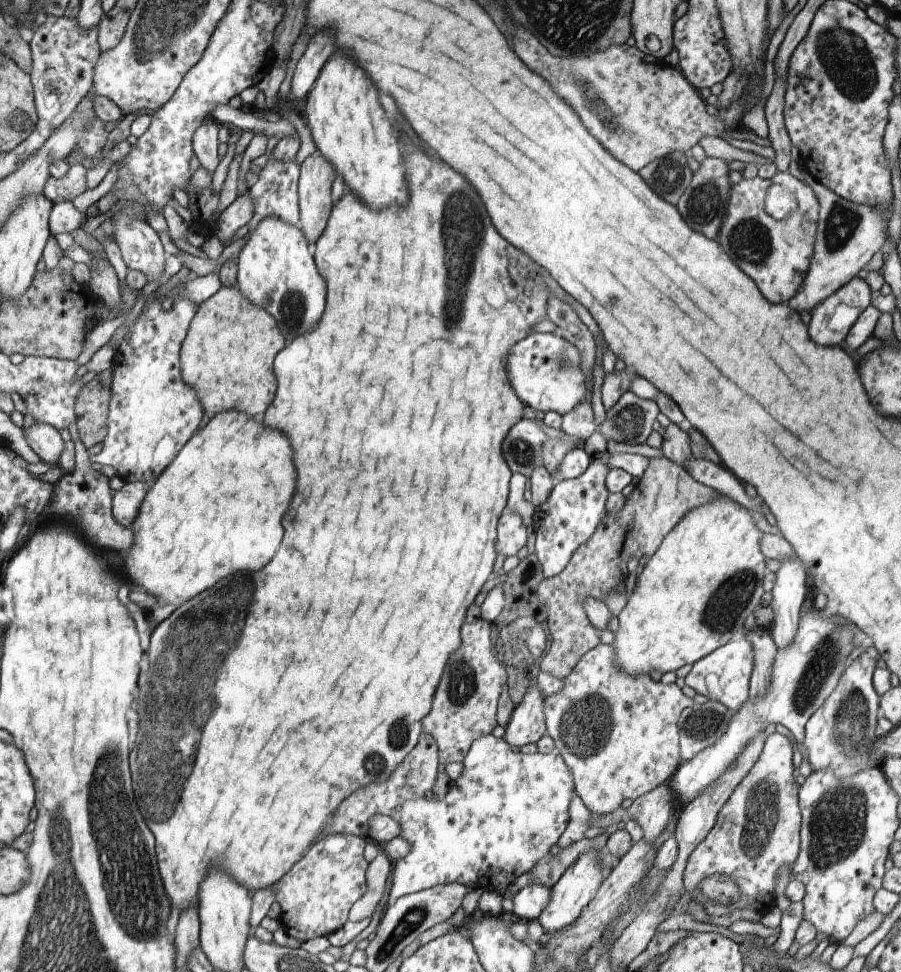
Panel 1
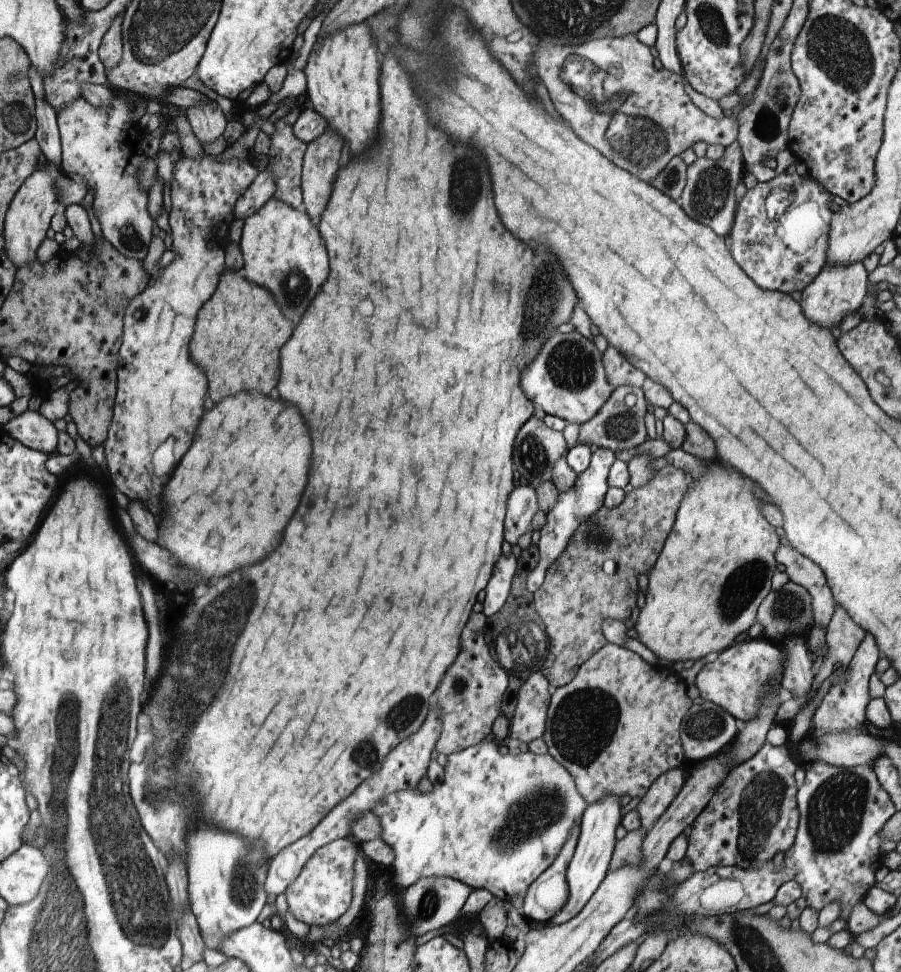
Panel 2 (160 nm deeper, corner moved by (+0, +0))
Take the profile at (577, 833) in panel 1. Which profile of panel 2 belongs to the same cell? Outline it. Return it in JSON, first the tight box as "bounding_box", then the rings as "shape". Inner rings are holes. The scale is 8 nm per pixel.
{"bounding_box":[522,821,581,924],"shape":[[[576,821],[552,866],[528,887],[523,896],[522,910],[526,920],[550,924],[552,917],[566,904],[569,893],[566,869],[573,857],[580,831],[581,821]]]}

